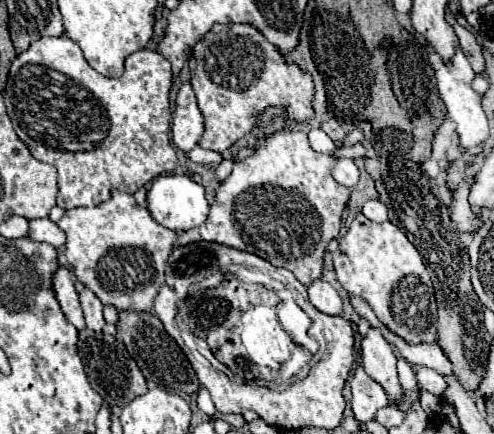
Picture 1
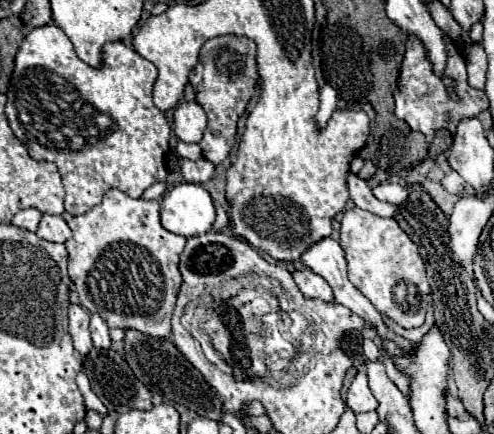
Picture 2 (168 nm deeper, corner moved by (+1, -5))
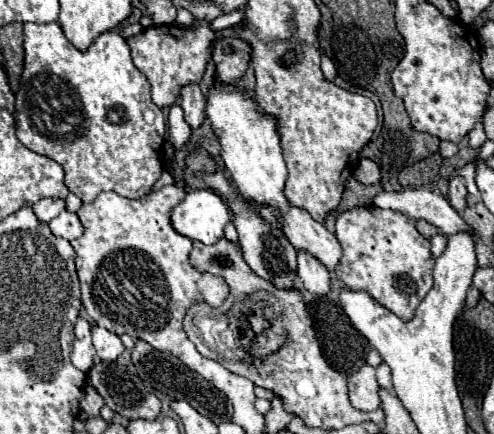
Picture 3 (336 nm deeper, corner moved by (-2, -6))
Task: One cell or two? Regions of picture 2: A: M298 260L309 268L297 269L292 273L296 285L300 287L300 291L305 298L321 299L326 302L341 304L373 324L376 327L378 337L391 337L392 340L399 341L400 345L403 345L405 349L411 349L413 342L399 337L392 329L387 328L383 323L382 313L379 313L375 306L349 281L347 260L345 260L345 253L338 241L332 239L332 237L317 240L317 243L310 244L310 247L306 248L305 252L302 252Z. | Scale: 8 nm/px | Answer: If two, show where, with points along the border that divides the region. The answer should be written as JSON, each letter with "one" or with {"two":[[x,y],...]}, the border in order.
{"A":{"two":[[309,269],[316,272],[328,284],[333,293],[334,301]]}}

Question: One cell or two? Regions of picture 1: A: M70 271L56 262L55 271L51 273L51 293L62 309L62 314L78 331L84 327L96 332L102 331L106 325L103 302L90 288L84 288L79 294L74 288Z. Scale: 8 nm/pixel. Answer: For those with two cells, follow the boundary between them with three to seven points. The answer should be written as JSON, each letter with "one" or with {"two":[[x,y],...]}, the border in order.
{"A":{"two":[[79,294],[78,300],[85,326]]}}

